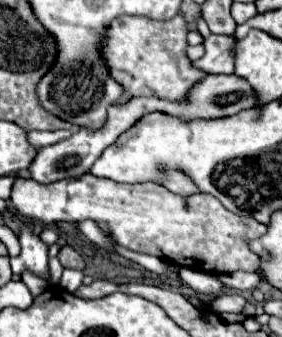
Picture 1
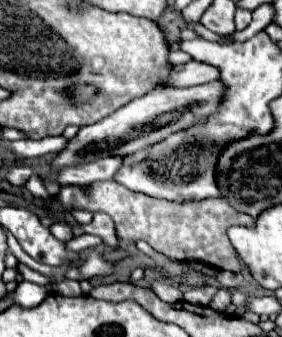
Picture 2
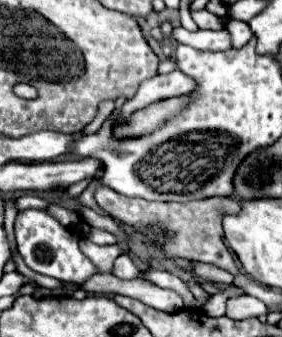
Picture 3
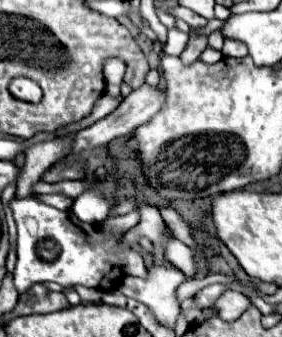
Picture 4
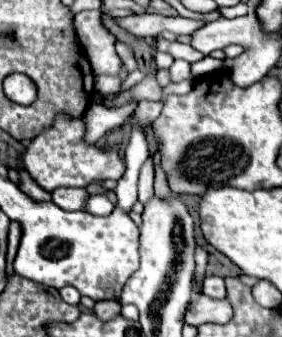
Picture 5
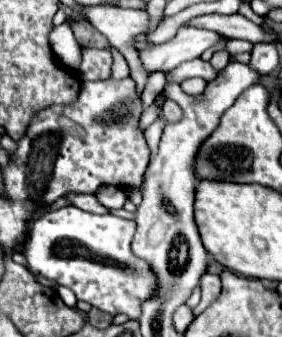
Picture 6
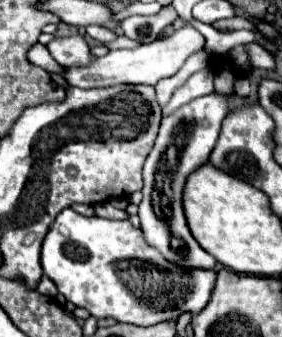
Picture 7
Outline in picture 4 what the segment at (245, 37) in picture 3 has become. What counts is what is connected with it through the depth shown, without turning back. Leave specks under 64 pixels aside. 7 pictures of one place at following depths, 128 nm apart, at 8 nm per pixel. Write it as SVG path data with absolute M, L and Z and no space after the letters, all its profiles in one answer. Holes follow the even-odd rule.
M224 40L224 48L222 48L224 56L236 56L242 58L248 54L248 48L244 48L244 44L240 44L238 40Z

